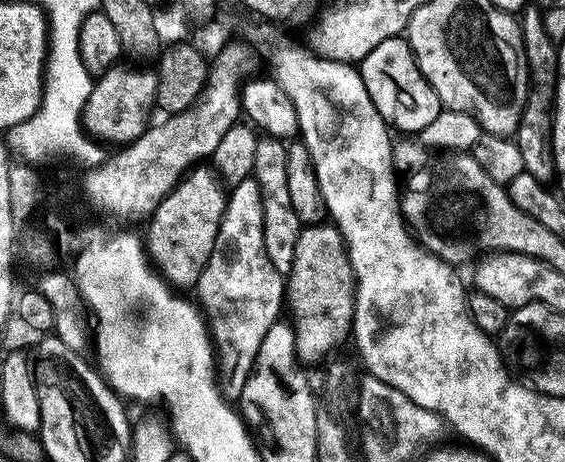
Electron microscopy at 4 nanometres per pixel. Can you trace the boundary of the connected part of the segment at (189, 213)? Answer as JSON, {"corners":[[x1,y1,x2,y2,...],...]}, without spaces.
{"corners":[[205,166,194,167,166,197,160,199,159,206,148,219,145,227,146,249,157,253,157,262,161,265,164,276,171,282,183,286,194,287,212,254,213,244,216,242,216,233,219,231,220,220,226,206,224,191,221,192,218,179]]}

